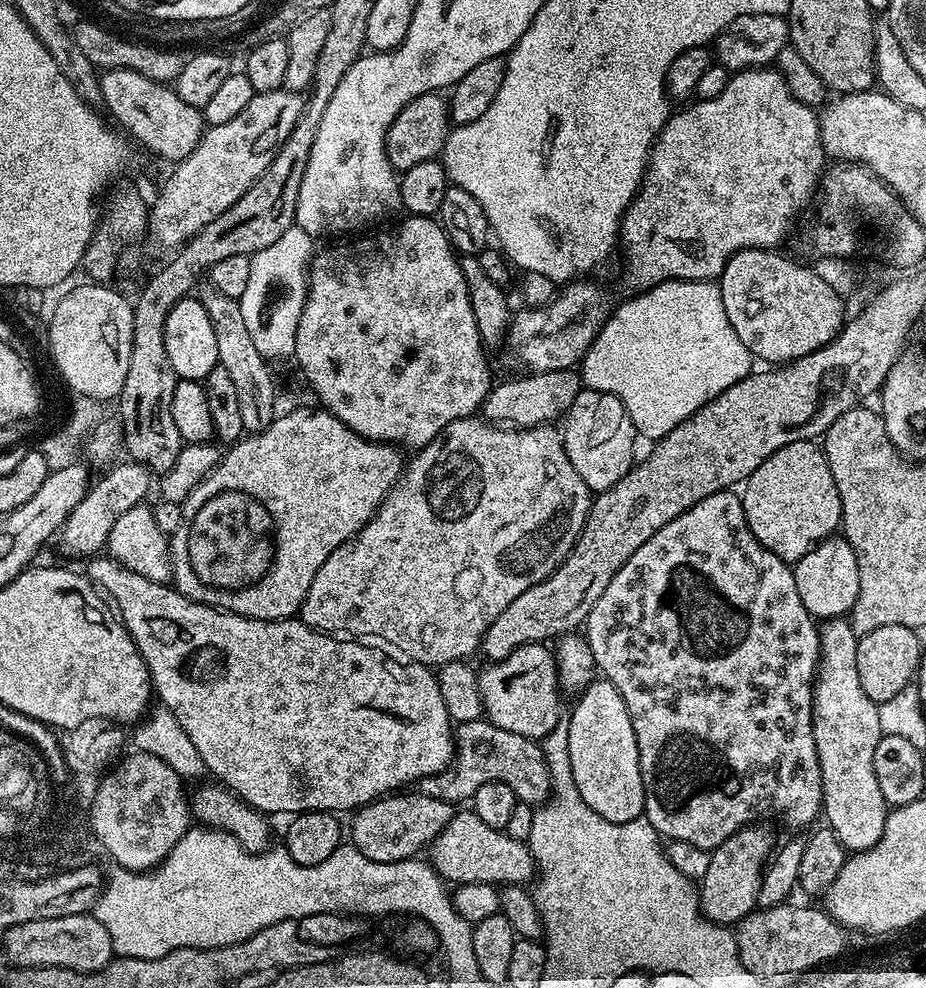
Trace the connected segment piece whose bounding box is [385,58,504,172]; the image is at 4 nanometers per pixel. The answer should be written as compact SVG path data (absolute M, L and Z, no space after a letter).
M490 58L486 62L478 62L466 78L462 78L451 89L452 95L452 122L448 116L448 108L439 93L428 93L420 95L411 100L396 116L391 124L390 130L385 136L385 154L393 169L403 172L416 166L418 162L433 160L443 153L445 142L452 124L459 126L469 124L478 119L494 102L494 94L498 94L498 86L504 81L504 60L501 58Z

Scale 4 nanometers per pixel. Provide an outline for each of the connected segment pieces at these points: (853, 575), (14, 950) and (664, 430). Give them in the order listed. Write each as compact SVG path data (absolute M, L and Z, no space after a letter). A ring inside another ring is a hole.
M833 534L820 541L802 559L795 561L792 573L802 606L806 606L817 621L839 620L851 613L858 598L858 558L843 535Z
M92 914L22 922L3 933L2 940L3 951L18 968L73 968L75 972L97 972L114 959L110 934Z
M663 280L661 284L656 284L650 289L641 291L633 300L628 300L625 304L620 304L616 308L616 313L609 315L603 326L600 327L599 334L594 338L594 342L584 352L584 357L578 365L578 375L585 389L594 391L604 391L606 394L616 395L625 406L625 410L633 420L633 425L641 437L645 436L649 442L655 442L670 434L670 430L677 428L686 418L690 418L702 406L706 406L722 390L734 386L742 378L746 378L748 373L753 371L754 357L750 349L743 344L734 334L734 326L726 318L726 308L722 306L722 296L720 285L707 280Z

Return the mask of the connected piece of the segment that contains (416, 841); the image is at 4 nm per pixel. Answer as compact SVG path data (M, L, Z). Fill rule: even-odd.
M416 790L381 796L379 800L373 800L371 804L355 809L351 817L353 820L350 844L374 862L410 860L419 857L420 851L423 848L425 851L431 845L434 837L452 821L453 815L453 805L438 798L422 796Z

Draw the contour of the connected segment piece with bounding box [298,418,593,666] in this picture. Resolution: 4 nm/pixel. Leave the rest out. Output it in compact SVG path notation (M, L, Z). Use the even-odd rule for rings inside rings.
M483 418L455 420L447 424L425 448L419 449L413 456L416 457L407 461L400 479L387 498L380 503L370 522L366 522L366 526L354 539L347 540L341 548L334 550L334 554L330 554L330 558L326 558L326 562L322 562L318 574L314 574L310 582L310 590L302 602L298 619L300 623L316 629L317 632L343 634L348 638L375 638L407 659L416 660L419 664L439 666L471 657L471 652L475 653L479 649L480 641L494 618L498 618L498 614L502 614L502 610L506 610L506 606L510 606L510 602L514 602L518 594L523 594L525 590L530 590L530 586L542 582L556 571L559 564L564 563L568 553L576 547L580 531L584 529L593 497L586 482L571 465L561 433L552 426L506 428L490 424Z

